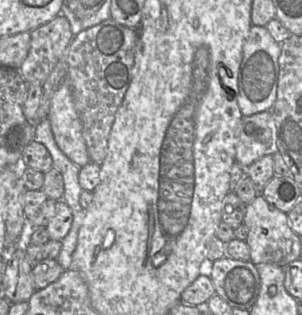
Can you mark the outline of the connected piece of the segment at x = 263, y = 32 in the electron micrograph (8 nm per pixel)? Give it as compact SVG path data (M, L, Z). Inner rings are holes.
M251 26L243 45L243 58L239 70L237 102L243 116L271 110L277 97L280 53L281 44L271 37L265 26Z

